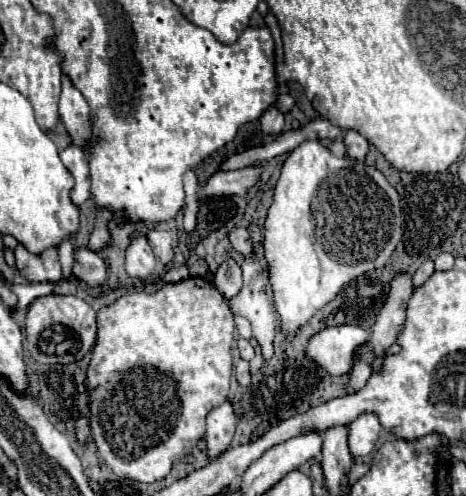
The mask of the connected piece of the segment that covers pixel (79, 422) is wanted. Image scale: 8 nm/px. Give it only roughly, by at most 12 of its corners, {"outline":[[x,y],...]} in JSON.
{"outline":[[85,416],[75,420],[79,444],[91,442],[91,426]]}

